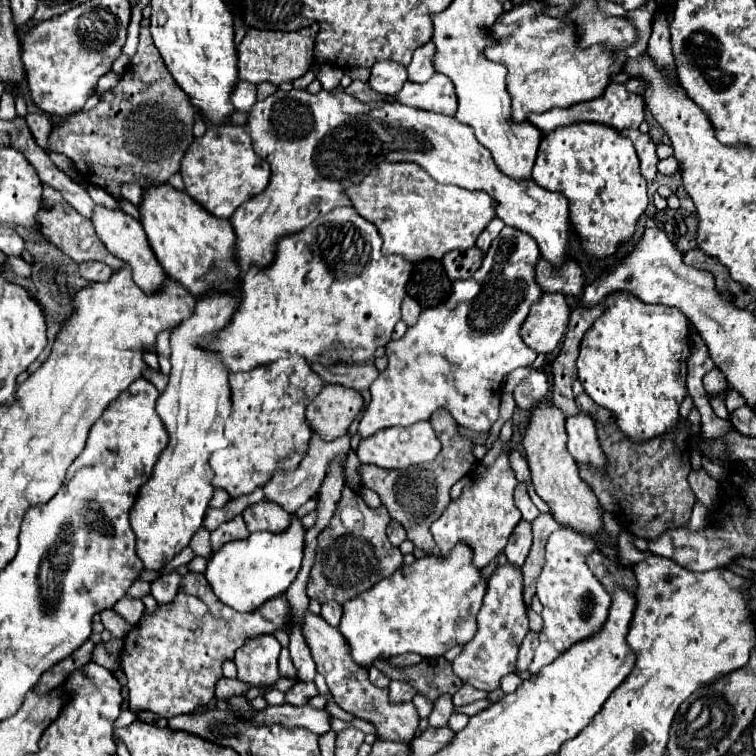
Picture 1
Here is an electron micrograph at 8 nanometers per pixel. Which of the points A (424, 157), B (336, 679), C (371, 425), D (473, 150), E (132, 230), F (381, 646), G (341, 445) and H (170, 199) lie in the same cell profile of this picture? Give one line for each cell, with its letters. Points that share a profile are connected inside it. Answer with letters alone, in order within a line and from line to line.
A D
B
C
E
F
G
H

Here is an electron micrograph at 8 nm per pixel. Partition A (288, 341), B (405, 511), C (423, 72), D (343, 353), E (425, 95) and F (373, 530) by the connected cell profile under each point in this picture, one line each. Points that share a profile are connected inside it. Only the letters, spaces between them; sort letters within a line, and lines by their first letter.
A D
B
C
E
F

